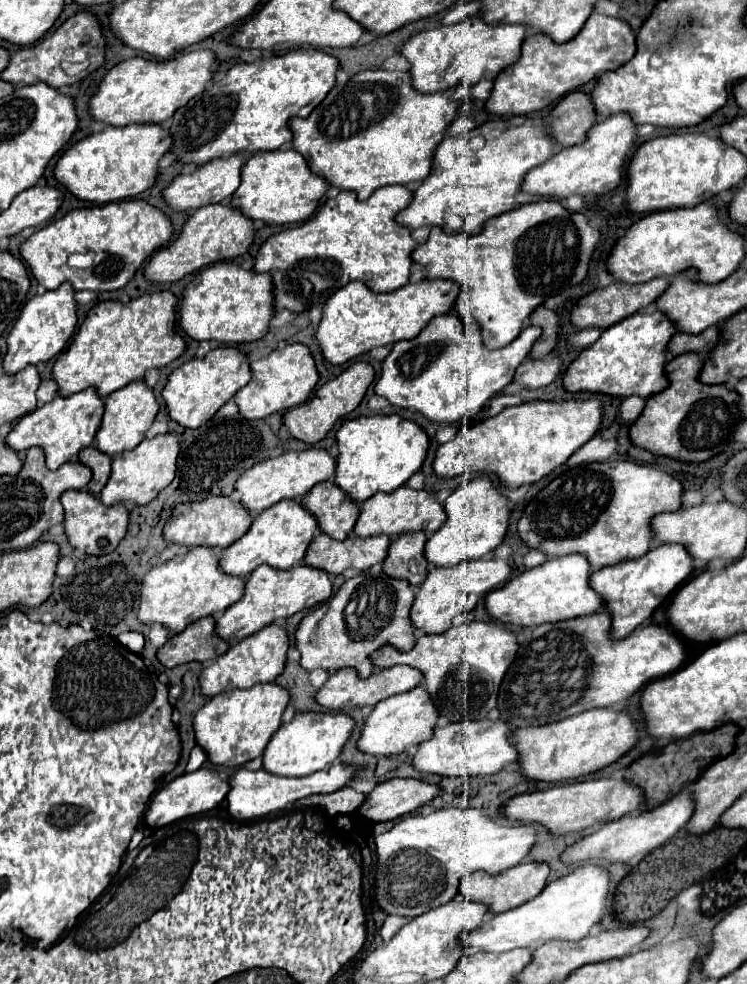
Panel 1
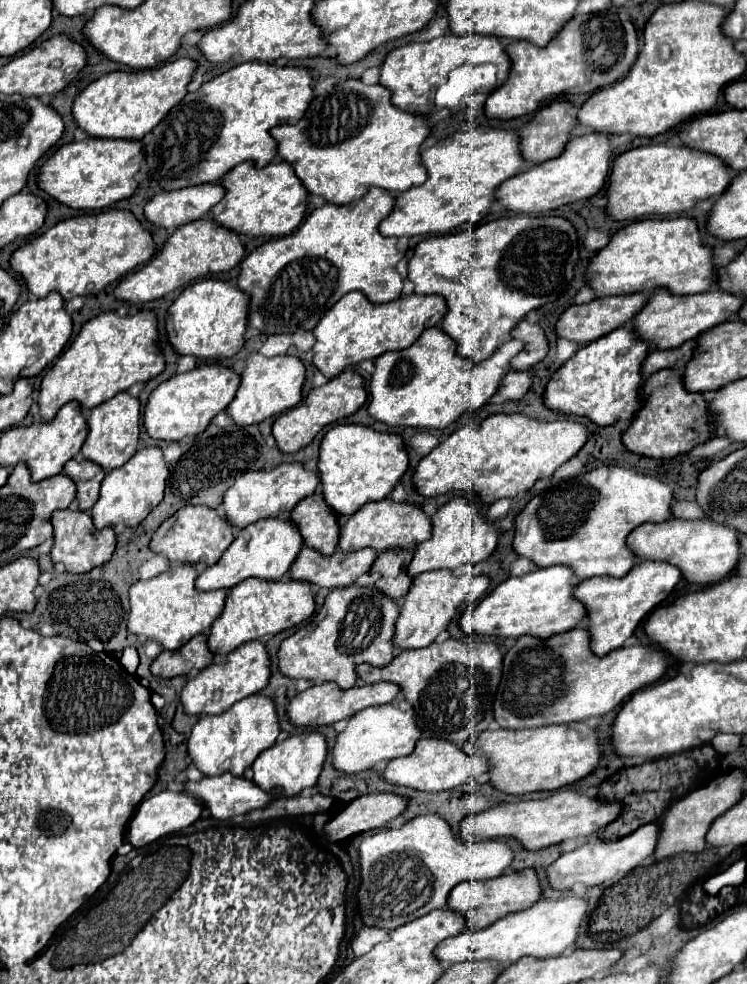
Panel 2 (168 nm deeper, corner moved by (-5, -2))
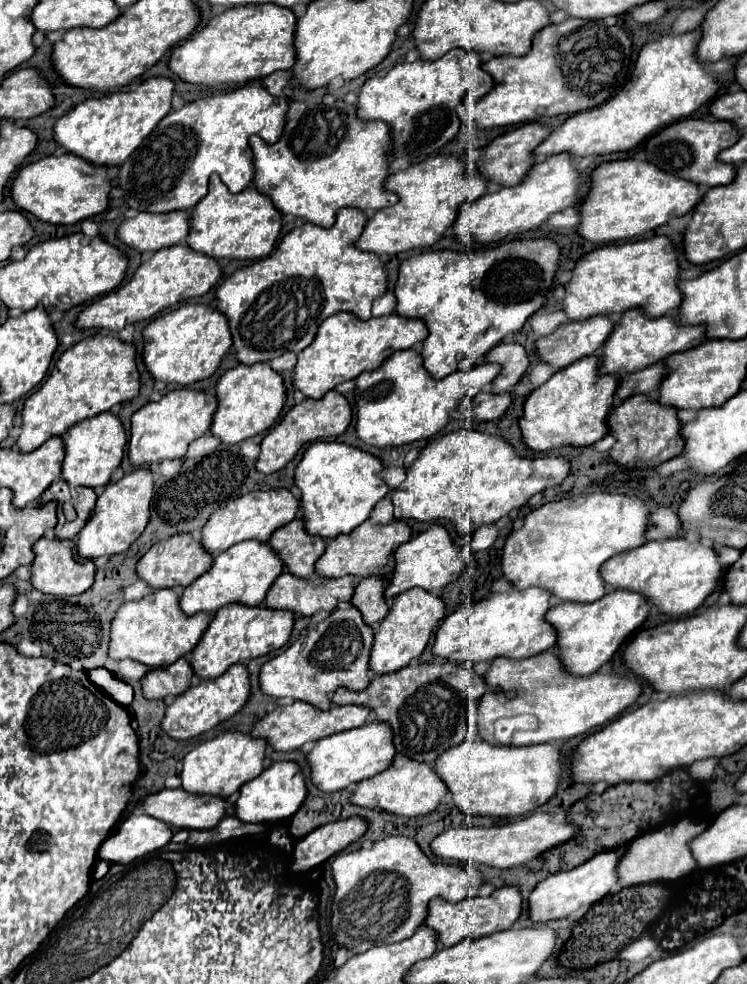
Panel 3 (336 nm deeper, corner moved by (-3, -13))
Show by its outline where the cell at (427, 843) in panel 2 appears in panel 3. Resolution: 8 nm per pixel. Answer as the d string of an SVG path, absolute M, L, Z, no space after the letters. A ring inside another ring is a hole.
M389 836L369 848L341 852L331 862L335 894L331 902L331 932L339 946L359 954L367 948L401 942L415 934L427 916L431 898L459 902L481 886L483 876L469 866L435 864L407 836Z

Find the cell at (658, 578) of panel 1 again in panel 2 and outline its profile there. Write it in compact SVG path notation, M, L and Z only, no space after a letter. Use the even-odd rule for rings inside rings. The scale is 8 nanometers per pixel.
M639 561L625 577L593 577L581 581L575 589L575 597L585 603L589 615L589 633L593 637L591 649L597 657L621 647L637 629L637 625L665 601L675 585L681 581L681 571L665 561Z

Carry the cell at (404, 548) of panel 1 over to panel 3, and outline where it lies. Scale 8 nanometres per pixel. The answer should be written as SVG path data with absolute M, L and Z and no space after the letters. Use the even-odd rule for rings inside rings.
M379 576L363 578L355 586L351 604L363 614L363 620L367 620L367 624L371 626L377 626L379 620L387 616L389 606L383 598L383 590L385 590L385 580Z

